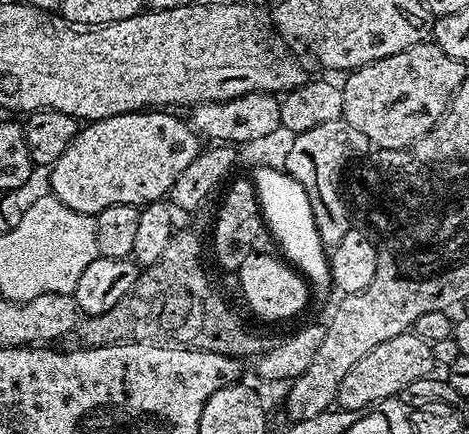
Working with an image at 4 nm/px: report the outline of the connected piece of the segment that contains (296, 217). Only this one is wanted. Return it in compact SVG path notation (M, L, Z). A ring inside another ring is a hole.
M261 165L249 173L250 180L259 195L260 209L269 227L276 246L282 256L306 278L310 287L311 301L315 306L323 306L333 295L330 267L326 246L319 239L318 228L315 227L314 212L310 200L302 185L282 168Z

